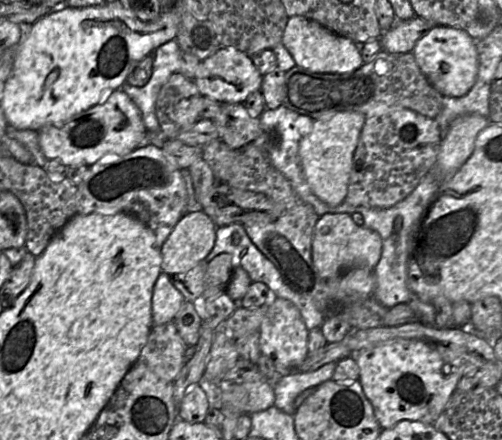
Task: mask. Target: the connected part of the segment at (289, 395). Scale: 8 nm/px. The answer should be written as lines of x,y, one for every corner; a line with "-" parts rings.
329,362
318,369
306,373
289,373
281,377
274,385
274,407
294,415
294,401
304,390
317,387
332,379
337,362

